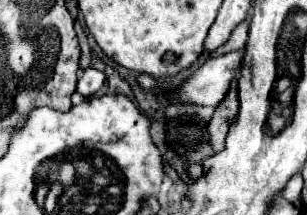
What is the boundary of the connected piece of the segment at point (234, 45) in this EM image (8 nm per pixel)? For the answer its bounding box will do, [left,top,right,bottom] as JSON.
[214,21,248,55]

